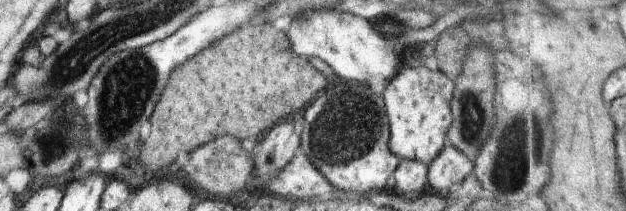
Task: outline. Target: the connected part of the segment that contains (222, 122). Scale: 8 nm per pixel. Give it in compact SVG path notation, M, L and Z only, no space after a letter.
M267 24L243 26L171 74L149 116L151 132L145 145L155 148L159 160L169 164L180 152L192 152L225 134L237 140L257 136L277 118L303 108L317 94L317 88L323 88L321 78L305 58L291 52L283 32Z

